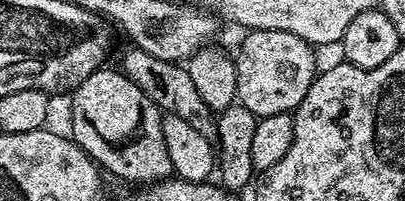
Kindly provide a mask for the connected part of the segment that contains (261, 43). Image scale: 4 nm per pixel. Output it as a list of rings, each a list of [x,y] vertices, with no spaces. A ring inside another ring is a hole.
[[[249,31],[241,43],[241,52],[236,52],[237,97],[236,102],[243,104],[255,116],[274,115],[275,113],[294,112],[303,101],[307,89],[318,74],[314,48],[303,37],[282,31]]]

